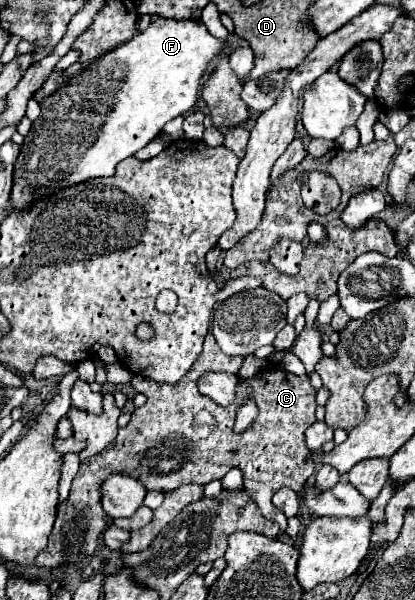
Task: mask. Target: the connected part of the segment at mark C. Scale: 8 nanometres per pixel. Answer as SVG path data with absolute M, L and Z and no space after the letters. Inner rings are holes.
M212 332L206 334L204 350L194 362L192 370L178 384L158 384L154 380L146 380L144 376L132 378L132 372L120 362L104 364L104 370L108 382L126 384L132 380L132 388L144 394L148 400L142 408L132 412L132 420L128 426L118 430L116 440L106 448L106 452L80 466L76 478L72 480L68 500L58 504L58 516L46 552L40 552L36 558L36 566L40 566L44 574L52 572L60 564L86 562L94 556L102 532L108 528L100 486L110 472L122 472L124 476L138 480L148 492L170 492L192 482L208 484L212 480L222 480L232 466L244 470L250 464L250 478L244 478L246 494L252 496L268 520L274 520L280 530L286 532L287 518L273 505L272 494L284 486L296 486L292 490L300 492L314 474L314 460L304 444L306 428L316 422L316 390L312 388L308 376L296 376L286 372L282 366L266 368L266 360L258 360L254 356L246 356L244 360L238 356L226 356L218 348ZM206 372L232 372L250 378L236 390L236 402L240 402L244 396L254 396L260 408L256 422L246 432L238 436L232 434L236 402L230 404L230 408L224 408L198 392L198 376Z

